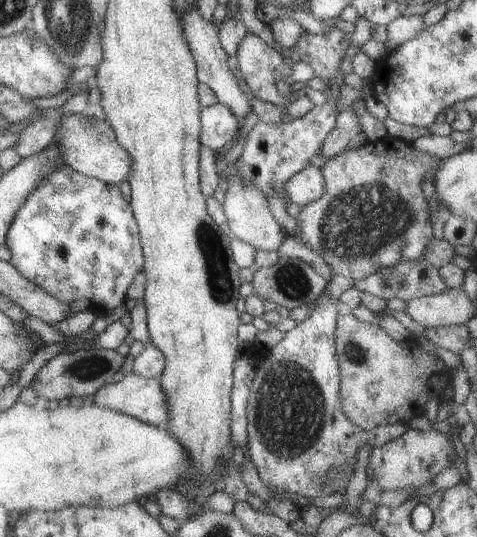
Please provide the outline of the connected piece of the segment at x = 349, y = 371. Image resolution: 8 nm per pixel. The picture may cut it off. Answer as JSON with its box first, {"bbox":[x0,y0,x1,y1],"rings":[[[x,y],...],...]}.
{"bbox":[335,314,452,430],"rings":[[[352,314],[337,317],[335,346],[343,412],[365,430],[394,422],[413,424],[426,403],[434,397],[442,399],[447,385],[452,383],[444,360],[425,352],[414,338],[394,341],[381,326],[360,321]]]}

